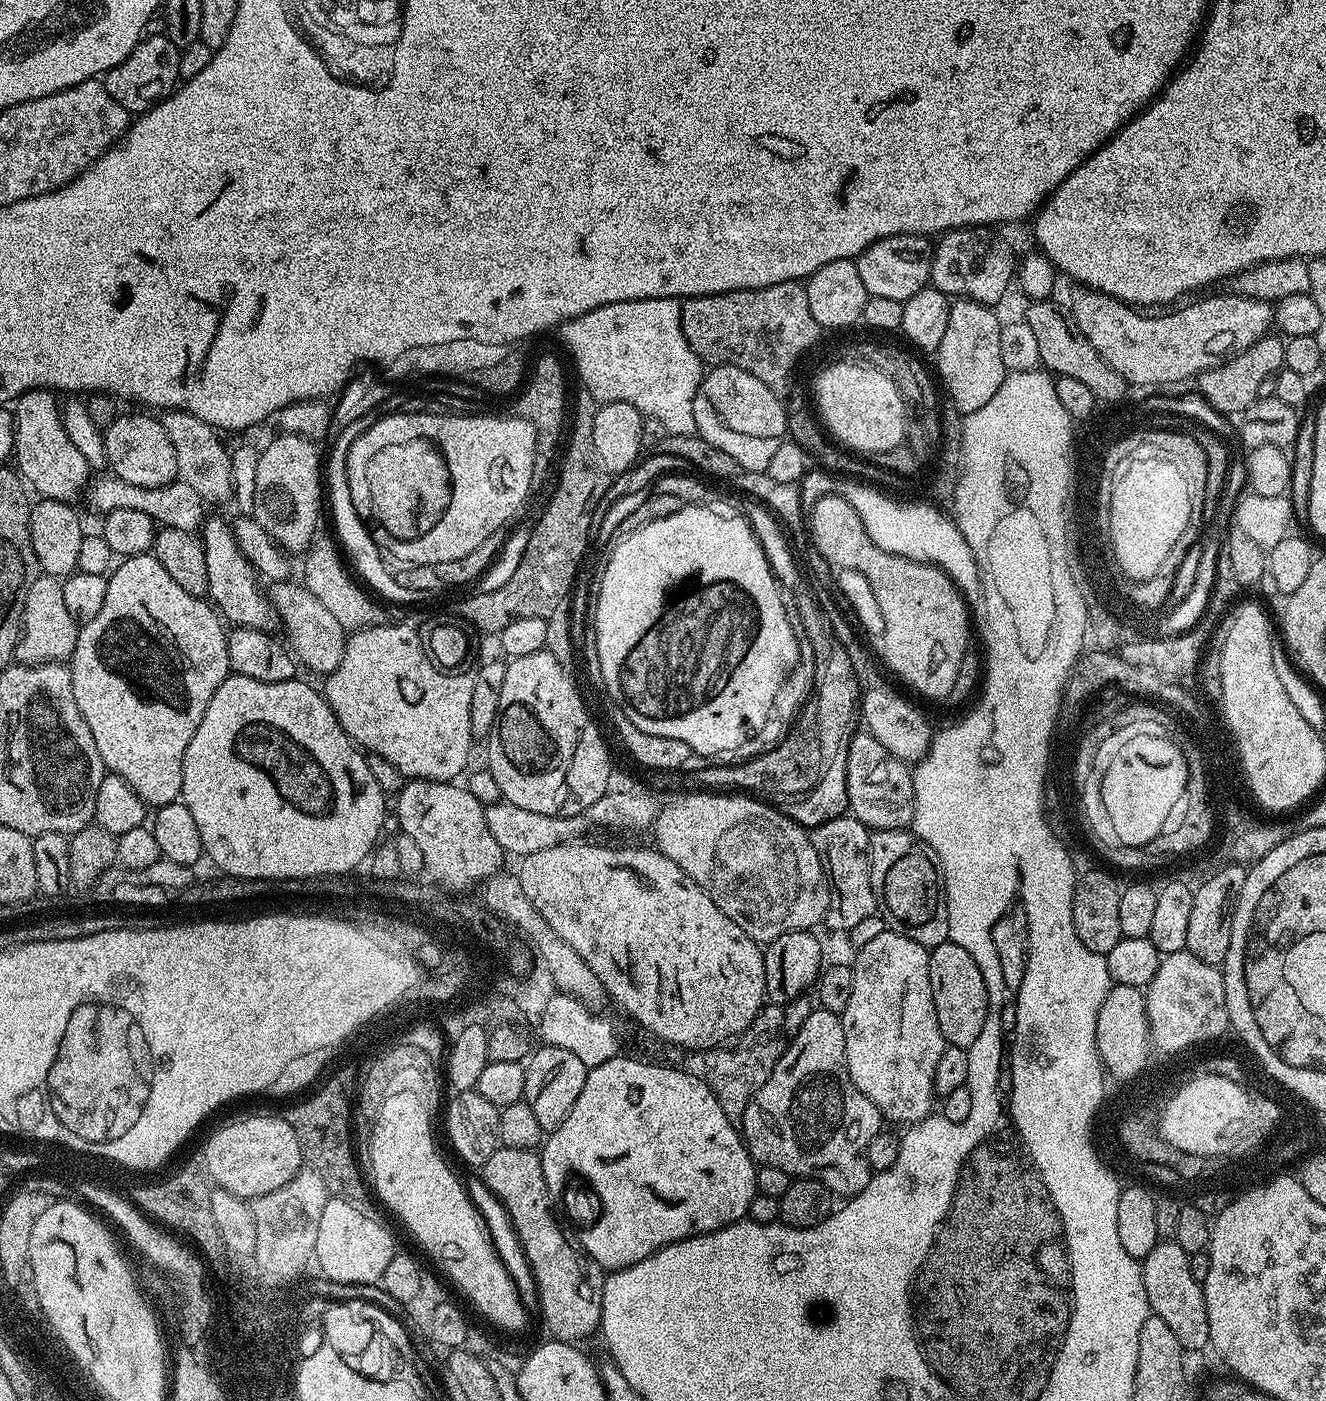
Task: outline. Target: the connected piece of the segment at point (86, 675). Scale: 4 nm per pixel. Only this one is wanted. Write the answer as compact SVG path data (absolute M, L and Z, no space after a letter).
M145 554L142 556L130 556L121 559L119 563L113 567L108 576L108 585L106 586L106 602L102 602L102 610L98 610L98 618L94 618L89 624L83 625L78 634L78 642L74 646L74 654L70 661L70 671L72 681L74 682L74 698L78 701L78 710L82 710L82 718L86 718L86 726L90 726L90 734L94 734L94 746L98 746L98 754L102 754L102 762L105 769L113 776L120 776L134 790L134 794L138 794L138 798L144 800L145 805L159 806L162 804L175 804L181 799L180 791L182 790L182 766L186 758L186 746L190 746L190 738L194 738L194 730L198 730L198 726L202 722L202 714L206 714L206 706L210 706L210 698L214 698L214 694L218 690L218 686L222 686L222 682L230 675L228 666L228 632L226 624L218 615L217 609L213 607L207 599L195 596L194 594L186 594L186 590L182 590L182 586L178 586L178 582L174 582L174 578L170 578L170 574L166 574L162 562L156 560L155 555Z

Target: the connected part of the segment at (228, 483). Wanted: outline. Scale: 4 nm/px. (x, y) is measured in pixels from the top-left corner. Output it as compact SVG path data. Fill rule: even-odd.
M173 408L165 411L159 417L160 425L166 430L166 434L170 434L170 443L174 445L174 454L178 458L178 476L179 479L186 482L186 486L194 486L198 490L198 494L202 494L202 498L209 505L220 504L223 500L231 501L232 495L232 454L228 446L224 446L220 441L221 433L217 429L211 428L206 422L202 422L202 418L198 418L189 412L183 412L181 408Z

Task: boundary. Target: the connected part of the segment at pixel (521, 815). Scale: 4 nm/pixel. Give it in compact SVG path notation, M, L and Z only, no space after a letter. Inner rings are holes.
M610 790L594 806L578 816L537 814L507 802L487 805L485 812L487 826L490 827L491 834L497 839L504 852L510 856L514 854L516 858L523 858L541 850L548 850L551 846L571 843L583 837L580 835L585 832L588 820L592 825L608 830L642 830L655 821L659 809L659 802L657 803L654 797L644 792Z

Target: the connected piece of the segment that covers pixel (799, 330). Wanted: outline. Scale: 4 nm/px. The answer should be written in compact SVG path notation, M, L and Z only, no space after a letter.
M787 280L786 282L778 282L774 286L766 286L765 288L751 288L750 290L738 290L737 292L723 292L717 296L689 296L680 305L680 317L682 318L682 330L686 334L686 342L690 342L690 346L696 351L697 356L705 365L715 366L721 364L729 364L730 366L741 367L742 370L749 371L754 374L755 378L764 382L766 386L774 392L776 396L781 398L789 395L788 387L792 384L792 371L796 368L796 363L800 360L803 352L808 352L816 344L816 339L822 335L822 329L818 322L814 322L814 314L810 314L810 302L806 302L806 287L803 283Z

